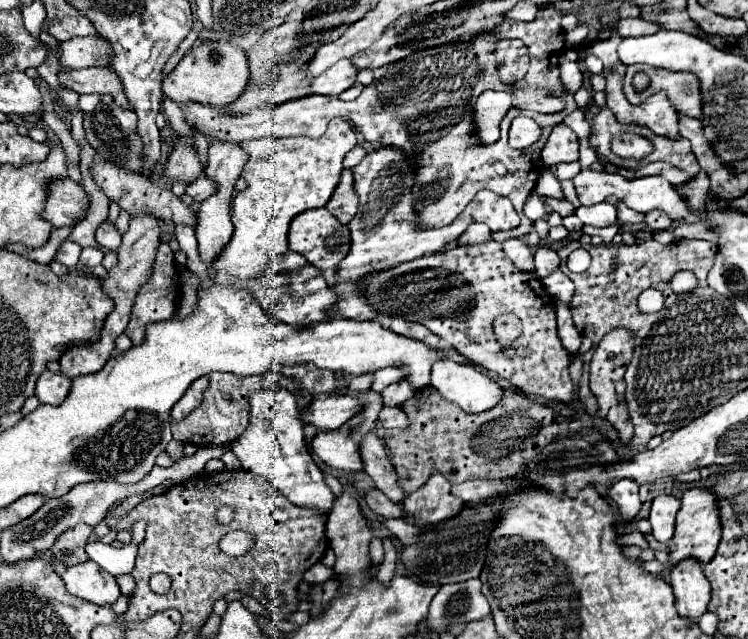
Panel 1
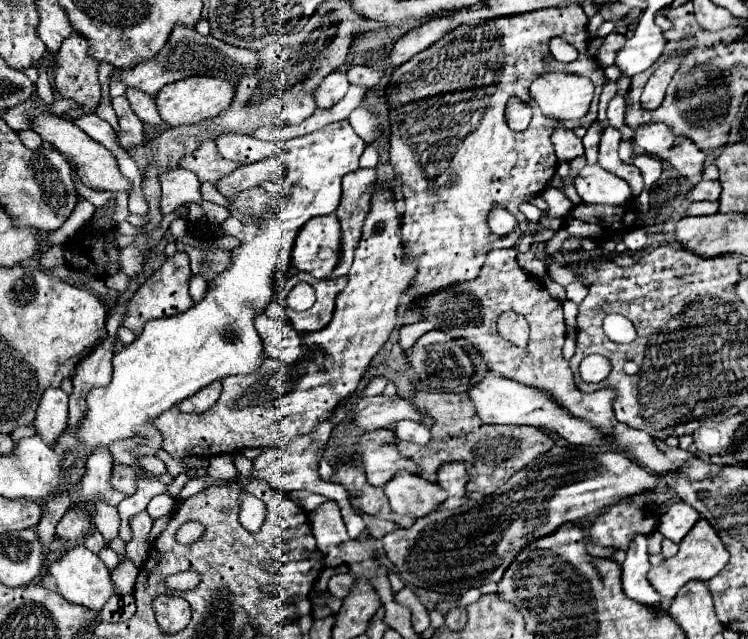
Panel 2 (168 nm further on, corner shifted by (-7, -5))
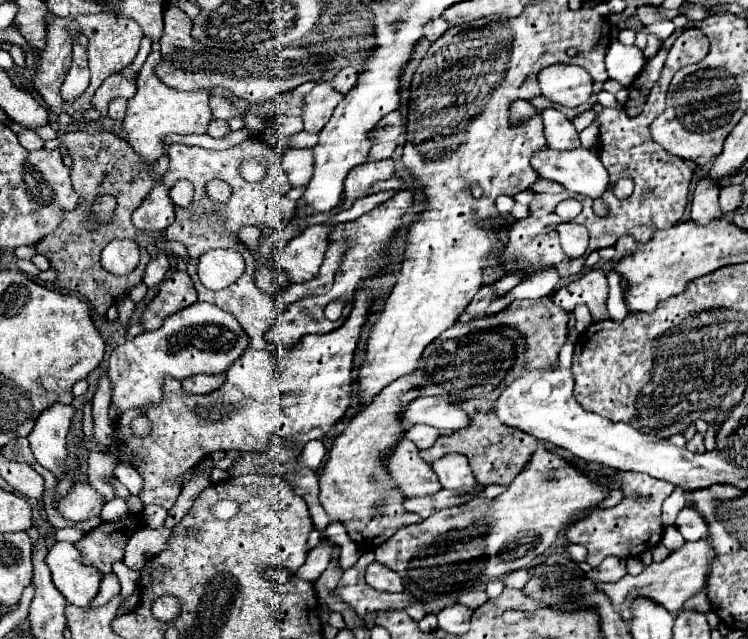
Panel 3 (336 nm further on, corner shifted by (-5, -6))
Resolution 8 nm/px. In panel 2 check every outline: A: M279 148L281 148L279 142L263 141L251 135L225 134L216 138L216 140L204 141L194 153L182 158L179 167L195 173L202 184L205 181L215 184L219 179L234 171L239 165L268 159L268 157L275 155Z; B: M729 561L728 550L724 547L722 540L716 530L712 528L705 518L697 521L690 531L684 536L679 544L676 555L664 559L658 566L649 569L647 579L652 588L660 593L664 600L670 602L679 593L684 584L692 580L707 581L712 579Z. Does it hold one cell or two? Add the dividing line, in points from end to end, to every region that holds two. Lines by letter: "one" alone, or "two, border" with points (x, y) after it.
A: two, border (215, 140), (217, 152), (222, 157), (234, 160), (239, 164)
B: one

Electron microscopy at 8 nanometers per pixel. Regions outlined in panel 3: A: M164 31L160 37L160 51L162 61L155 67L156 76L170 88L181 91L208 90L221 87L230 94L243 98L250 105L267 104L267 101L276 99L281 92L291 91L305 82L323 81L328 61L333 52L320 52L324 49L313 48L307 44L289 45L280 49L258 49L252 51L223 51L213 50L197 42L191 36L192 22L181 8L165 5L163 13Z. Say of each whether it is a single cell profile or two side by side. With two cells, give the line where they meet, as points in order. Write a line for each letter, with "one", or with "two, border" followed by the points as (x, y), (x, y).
A: one

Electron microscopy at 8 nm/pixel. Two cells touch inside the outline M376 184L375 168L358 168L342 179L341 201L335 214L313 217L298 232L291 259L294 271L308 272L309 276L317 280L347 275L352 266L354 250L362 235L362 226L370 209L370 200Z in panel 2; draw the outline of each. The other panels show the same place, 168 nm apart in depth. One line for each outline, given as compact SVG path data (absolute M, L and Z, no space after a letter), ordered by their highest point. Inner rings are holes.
M358 168L342 179L341 201L335 212L342 227L341 256L331 278L347 275L352 266L354 250L362 235L362 226L376 184L375 168Z
M335 214L313 217L304 224L292 251L294 271L308 272L317 280L331 278L340 263L342 227Z

